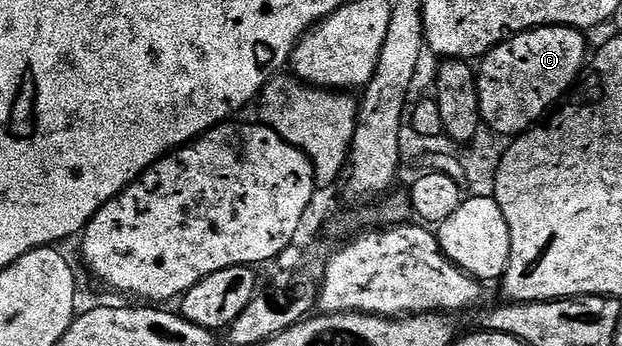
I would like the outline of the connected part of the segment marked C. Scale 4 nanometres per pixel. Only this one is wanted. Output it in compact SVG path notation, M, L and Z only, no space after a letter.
M541 25L538 29L515 33L495 45L481 58L476 73L483 122L487 126L490 124L496 132L503 133L506 139L539 124L569 91L582 64L585 61L587 64L586 37L583 30L571 29L568 25Z

